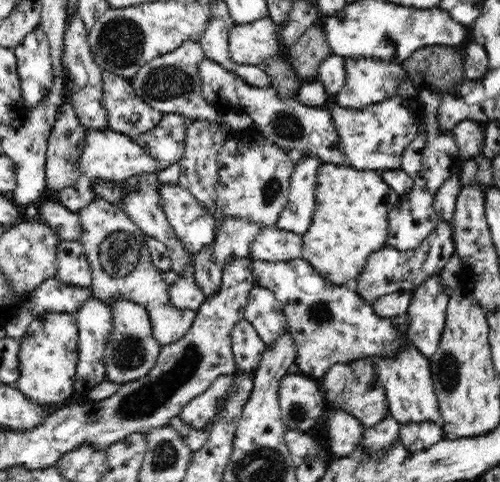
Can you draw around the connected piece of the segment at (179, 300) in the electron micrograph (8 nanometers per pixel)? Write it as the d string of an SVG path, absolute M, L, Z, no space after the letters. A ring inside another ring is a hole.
M194 263L186 266L182 275L173 284L168 285L170 302L174 307L197 310L206 299L204 292L198 287L194 277Z

